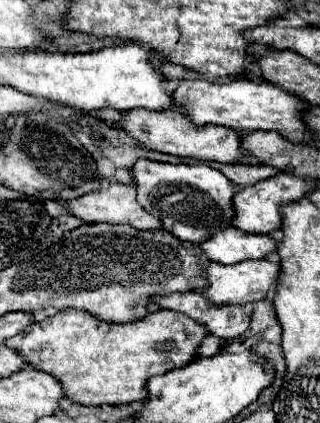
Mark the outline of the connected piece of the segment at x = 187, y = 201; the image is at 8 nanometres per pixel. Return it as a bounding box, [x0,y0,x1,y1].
[133,159,241,243]

